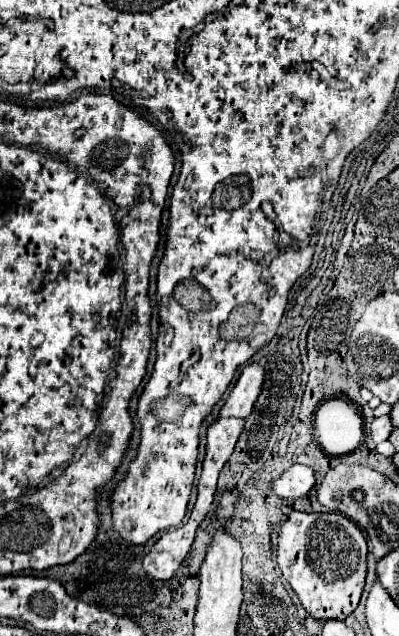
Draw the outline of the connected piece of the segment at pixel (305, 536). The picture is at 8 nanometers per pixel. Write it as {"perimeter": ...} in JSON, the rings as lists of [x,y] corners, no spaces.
{"perimeter":[[[291,511],[279,529],[277,563],[311,617],[347,619],[355,611],[365,585],[367,541],[355,523],[341,513]]]}

